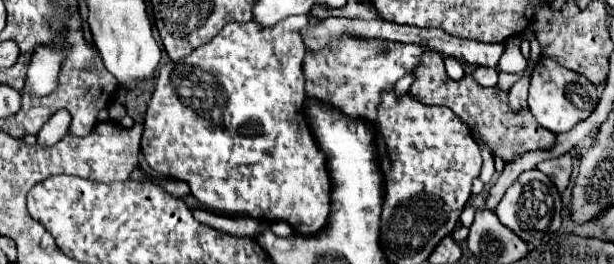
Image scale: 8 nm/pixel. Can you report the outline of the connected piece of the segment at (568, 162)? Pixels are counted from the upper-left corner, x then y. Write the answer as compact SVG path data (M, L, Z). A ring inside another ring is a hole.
M562 154L560 158L538 162L536 168L538 168L540 172L544 172L546 176L550 176L550 180L554 182L554 186L556 186L560 192L564 192L564 188L566 188L568 182L570 182L570 174L572 174L572 158L570 158L570 154Z

